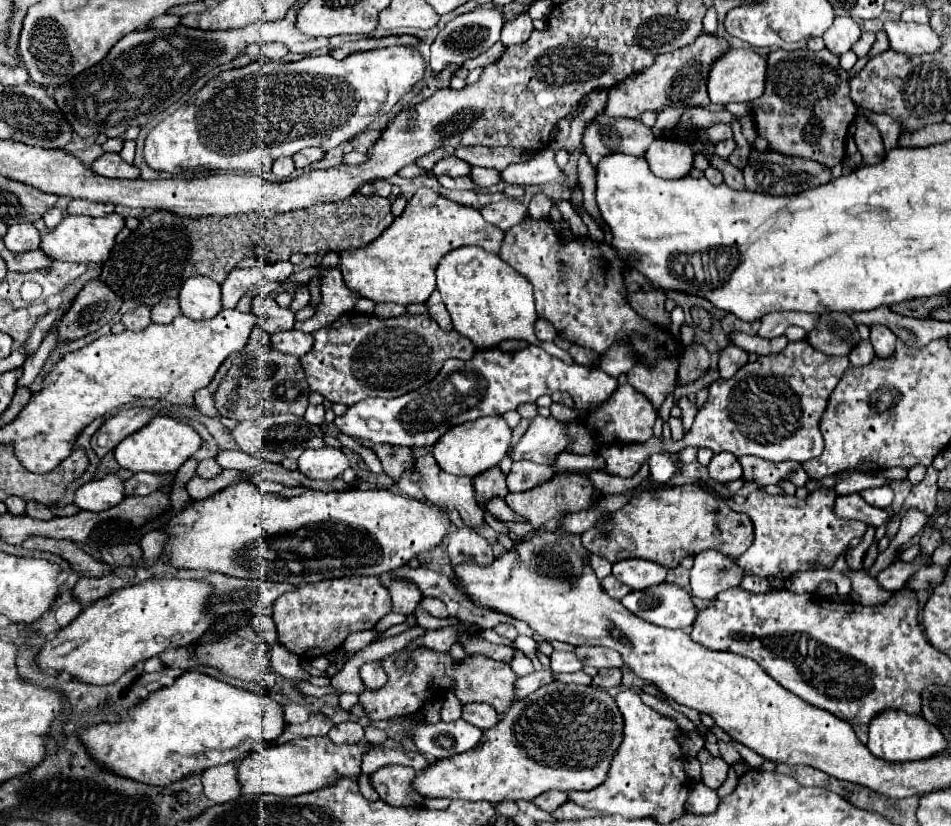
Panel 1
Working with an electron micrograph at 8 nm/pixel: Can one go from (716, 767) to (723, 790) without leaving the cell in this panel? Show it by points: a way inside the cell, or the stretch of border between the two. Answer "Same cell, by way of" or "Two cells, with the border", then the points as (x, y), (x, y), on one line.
Two cells, with the border (717, 790), (726, 781), (731, 766)

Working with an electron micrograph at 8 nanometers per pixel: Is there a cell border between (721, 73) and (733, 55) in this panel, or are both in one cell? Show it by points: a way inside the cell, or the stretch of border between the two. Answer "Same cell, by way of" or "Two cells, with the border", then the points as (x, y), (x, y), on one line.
Same cell, by way of (727, 64)

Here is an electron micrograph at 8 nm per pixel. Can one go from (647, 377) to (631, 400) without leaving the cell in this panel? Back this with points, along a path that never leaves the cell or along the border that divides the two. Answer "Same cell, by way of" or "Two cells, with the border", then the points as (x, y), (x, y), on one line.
Two cells, with the border (627, 383), (637, 389), (638, 392), (645, 394), (646, 398), (656, 408), (657, 418), (653, 427), (653, 437)

